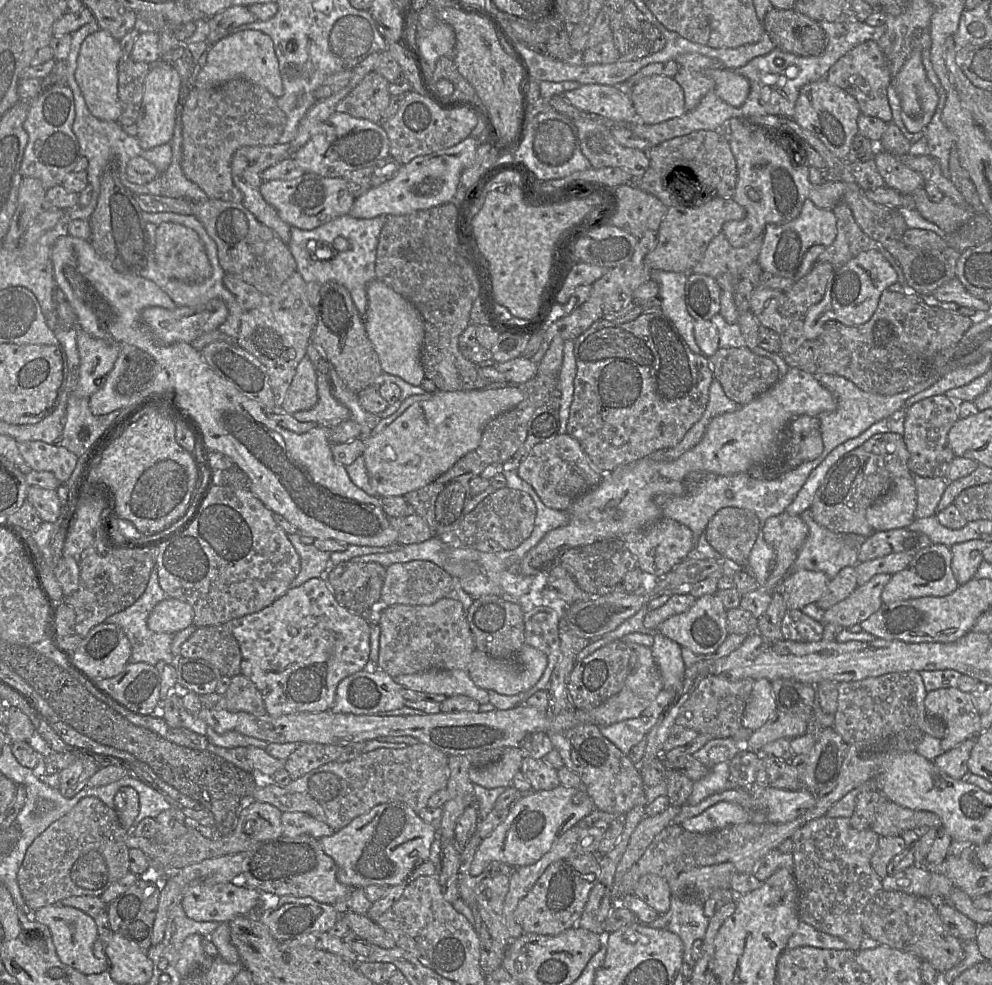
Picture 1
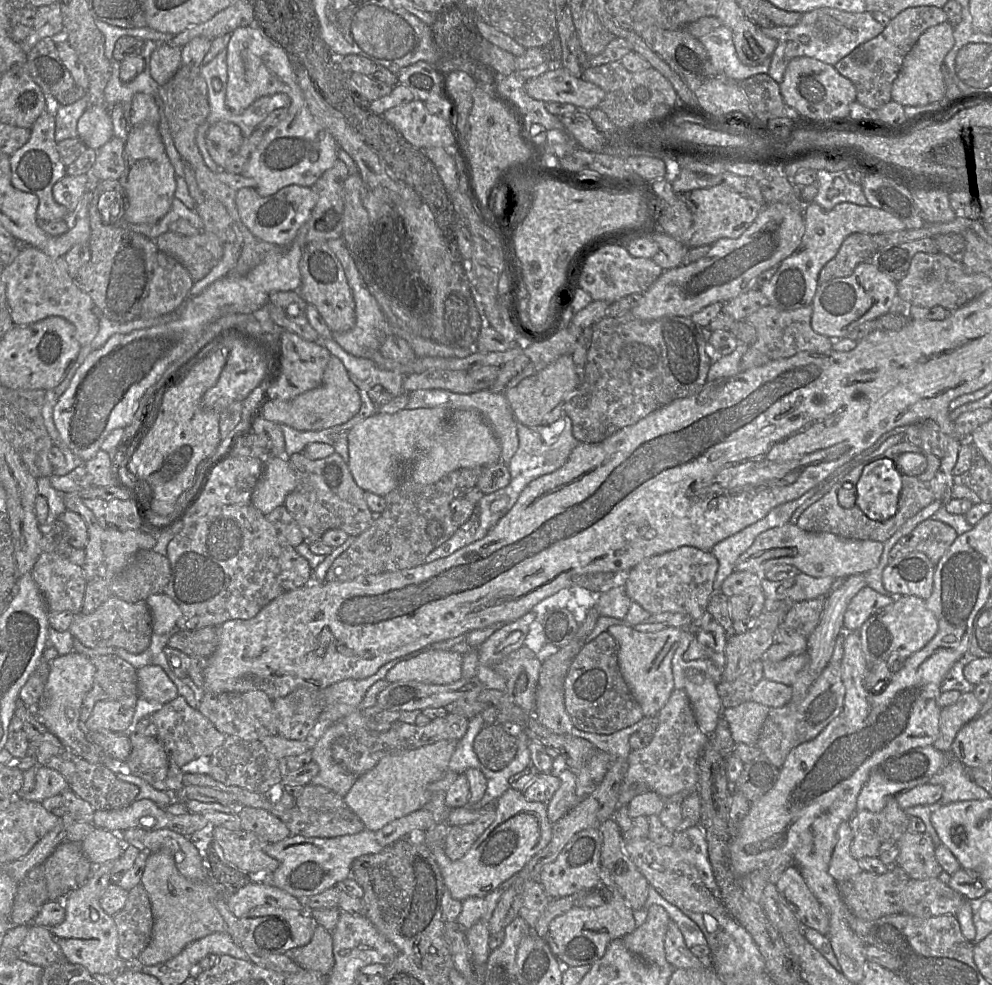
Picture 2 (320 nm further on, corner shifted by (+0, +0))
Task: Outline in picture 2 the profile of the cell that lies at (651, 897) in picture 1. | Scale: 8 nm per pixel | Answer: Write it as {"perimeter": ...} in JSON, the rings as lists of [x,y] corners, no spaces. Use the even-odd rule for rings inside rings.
{"perimeter":[[[660,905],[647,909],[647,919],[639,927],[622,937],[625,947],[642,960],[658,966],[669,965],[664,948],[664,939],[670,917]]]}

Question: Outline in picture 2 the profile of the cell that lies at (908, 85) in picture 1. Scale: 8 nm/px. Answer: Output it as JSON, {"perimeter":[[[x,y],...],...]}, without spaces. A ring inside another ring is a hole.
{"perimeter":[[[943,22],[925,30],[905,56],[899,74],[892,85],[891,99],[902,106],[924,106],[937,102],[945,95],[942,65],[954,45],[953,26]]]}

